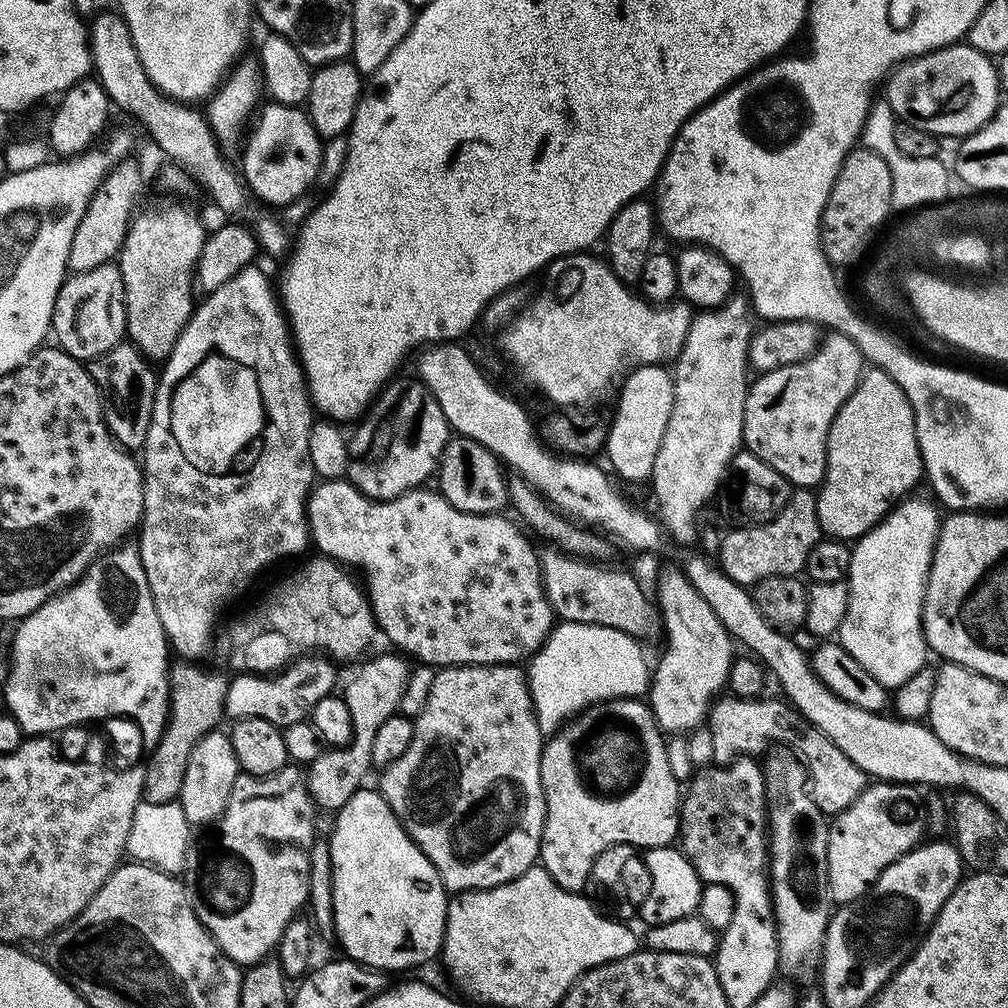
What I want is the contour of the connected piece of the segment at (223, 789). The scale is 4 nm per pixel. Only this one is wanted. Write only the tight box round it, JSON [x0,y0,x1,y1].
[178,730,240,826]

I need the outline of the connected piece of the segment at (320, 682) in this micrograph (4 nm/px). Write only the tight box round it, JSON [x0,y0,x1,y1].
[224,654,336,726]

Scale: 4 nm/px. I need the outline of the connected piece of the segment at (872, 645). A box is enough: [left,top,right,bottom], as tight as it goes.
[838,498,942,690]

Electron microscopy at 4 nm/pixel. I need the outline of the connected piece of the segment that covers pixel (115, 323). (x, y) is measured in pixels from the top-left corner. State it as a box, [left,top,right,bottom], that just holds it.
[50,263,127,362]

